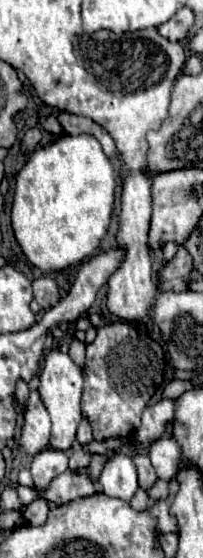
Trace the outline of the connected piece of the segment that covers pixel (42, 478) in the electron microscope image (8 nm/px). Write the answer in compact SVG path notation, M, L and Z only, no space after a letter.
M46 448L34 455L30 473L38 489L46 489L54 477L68 469L69 456L64 451Z

